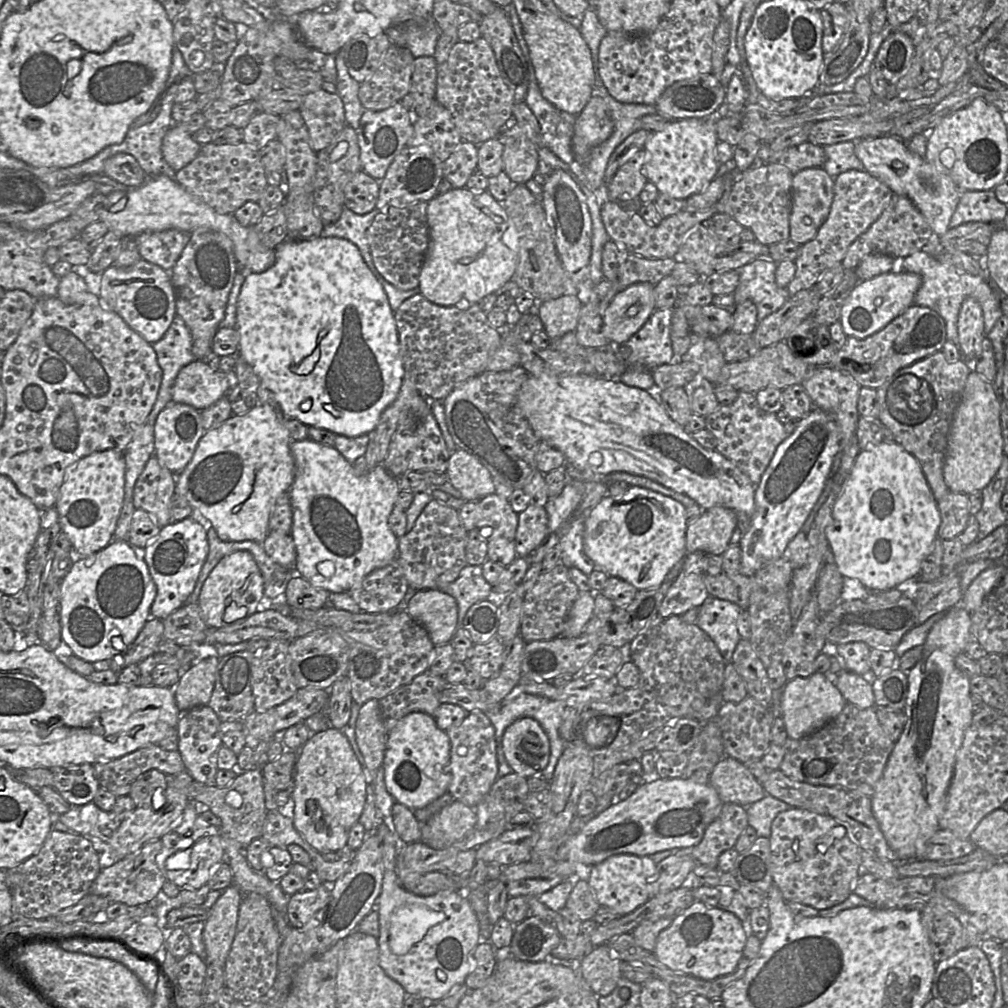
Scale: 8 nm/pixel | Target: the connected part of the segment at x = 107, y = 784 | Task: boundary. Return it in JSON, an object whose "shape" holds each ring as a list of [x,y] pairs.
{"shape":[[[148,744],[119,758],[95,763],[93,766],[100,787],[116,797],[129,795],[132,783],[150,769],[157,769],[166,775],[186,770],[178,750],[168,751],[158,744]]]}

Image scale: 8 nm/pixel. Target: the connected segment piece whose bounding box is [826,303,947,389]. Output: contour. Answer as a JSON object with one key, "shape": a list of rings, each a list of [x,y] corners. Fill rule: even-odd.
{"shape":[[[913,303],[878,332],[866,338],[848,337],[830,365],[849,373],[861,386],[879,388],[895,372],[937,351],[946,336],[946,323],[935,310]]]}

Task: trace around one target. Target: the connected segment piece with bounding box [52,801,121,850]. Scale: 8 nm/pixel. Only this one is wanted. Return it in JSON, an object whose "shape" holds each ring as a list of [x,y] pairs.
{"shape":[[[93,801],[84,805],[72,805],[70,810],[62,815],[52,814],[52,823],[60,820],[66,826],[68,832],[82,835],[90,839],[99,849],[109,849],[112,845],[112,835],[118,829],[121,820],[117,820],[112,811],[100,809]]]}

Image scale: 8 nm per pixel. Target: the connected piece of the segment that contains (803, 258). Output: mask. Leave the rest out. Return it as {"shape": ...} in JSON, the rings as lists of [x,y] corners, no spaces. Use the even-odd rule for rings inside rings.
{"shape":[[[849,170],[834,178],[833,201],[829,215],[816,236],[800,246],[794,263],[794,278],[787,286],[790,296],[815,286],[823,273],[842,264],[852,242],[864,233],[883,213],[893,198],[893,191],[867,171]]]}

